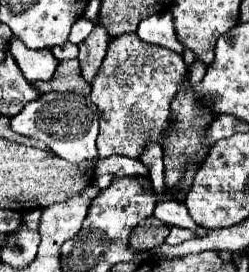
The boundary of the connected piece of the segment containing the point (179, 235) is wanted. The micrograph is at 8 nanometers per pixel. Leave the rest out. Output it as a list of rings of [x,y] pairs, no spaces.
[[[172,227],[170,235],[166,237],[166,243],[168,245],[178,245],[178,243],[182,243],[186,239],[192,239],[192,237],[196,237],[194,231],[188,231],[188,229],[182,229],[182,227]]]

